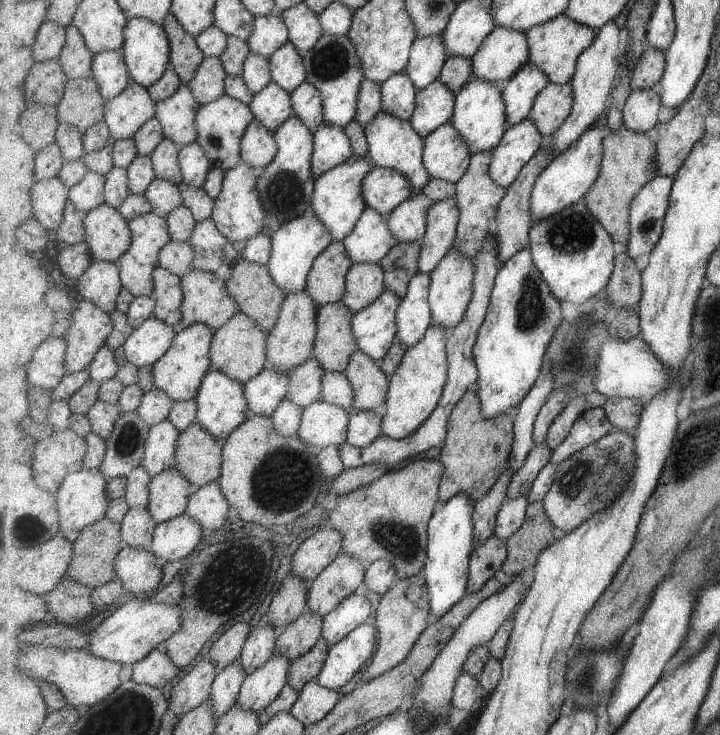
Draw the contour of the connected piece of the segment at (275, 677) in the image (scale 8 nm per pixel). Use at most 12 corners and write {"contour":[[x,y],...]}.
{"contour":[[276,653],[241,686],[239,706],[261,713],[288,684],[289,658]]}

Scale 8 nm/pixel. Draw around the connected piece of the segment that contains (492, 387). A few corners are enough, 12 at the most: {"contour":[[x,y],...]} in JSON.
{"contour":[[529,247],[501,265],[474,347],[487,420],[536,386],[564,321]]}

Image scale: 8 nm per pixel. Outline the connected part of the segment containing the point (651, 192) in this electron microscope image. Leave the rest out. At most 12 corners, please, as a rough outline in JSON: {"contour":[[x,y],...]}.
{"contour":[[675,176],[645,184],[629,208],[627,252],[651,255],[664,233]]}

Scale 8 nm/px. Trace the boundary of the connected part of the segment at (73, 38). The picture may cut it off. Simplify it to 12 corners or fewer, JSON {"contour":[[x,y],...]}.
{"contour":[[74,25],[60,64],[68,78],[92,77],[94,53]]}

